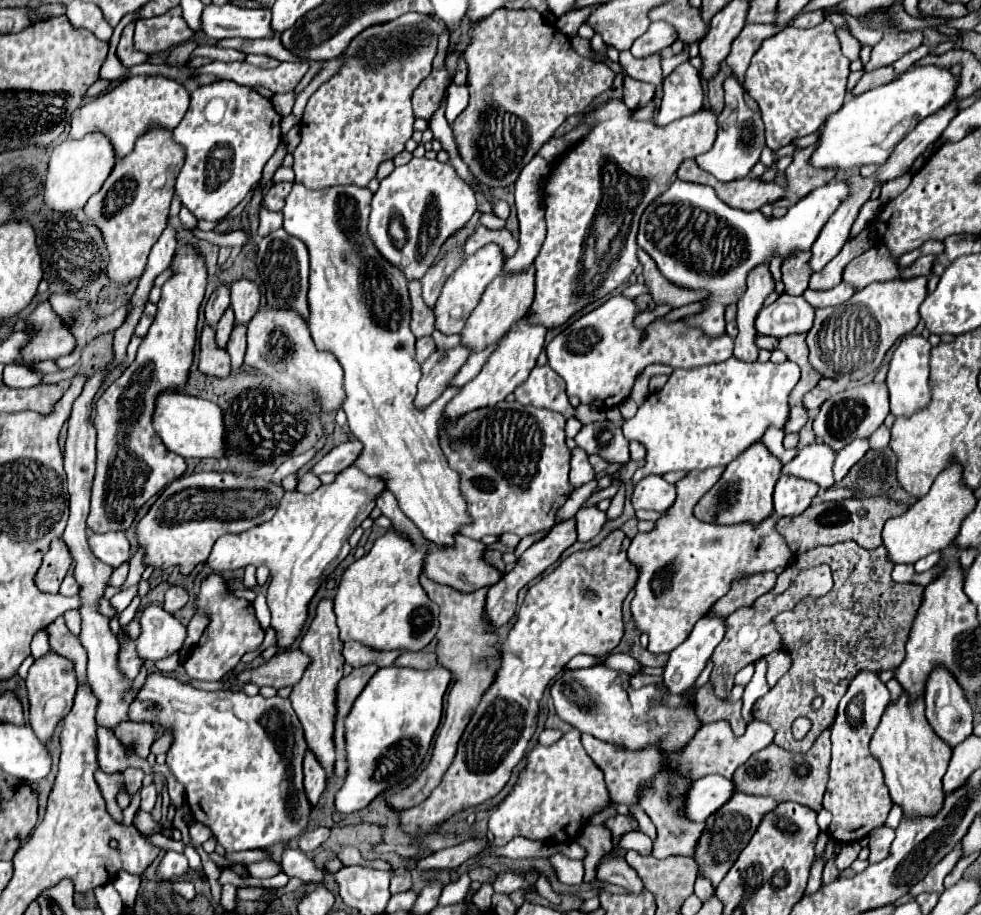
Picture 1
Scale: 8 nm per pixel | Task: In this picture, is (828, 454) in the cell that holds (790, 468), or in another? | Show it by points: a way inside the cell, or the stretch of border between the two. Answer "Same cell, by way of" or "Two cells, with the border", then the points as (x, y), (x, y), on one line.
Same cell, by way of (802, 459)

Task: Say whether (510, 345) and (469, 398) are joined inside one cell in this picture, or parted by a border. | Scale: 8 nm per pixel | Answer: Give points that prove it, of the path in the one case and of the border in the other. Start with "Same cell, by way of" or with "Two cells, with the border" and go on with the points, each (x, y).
Same cell, by way of (491, 371)

